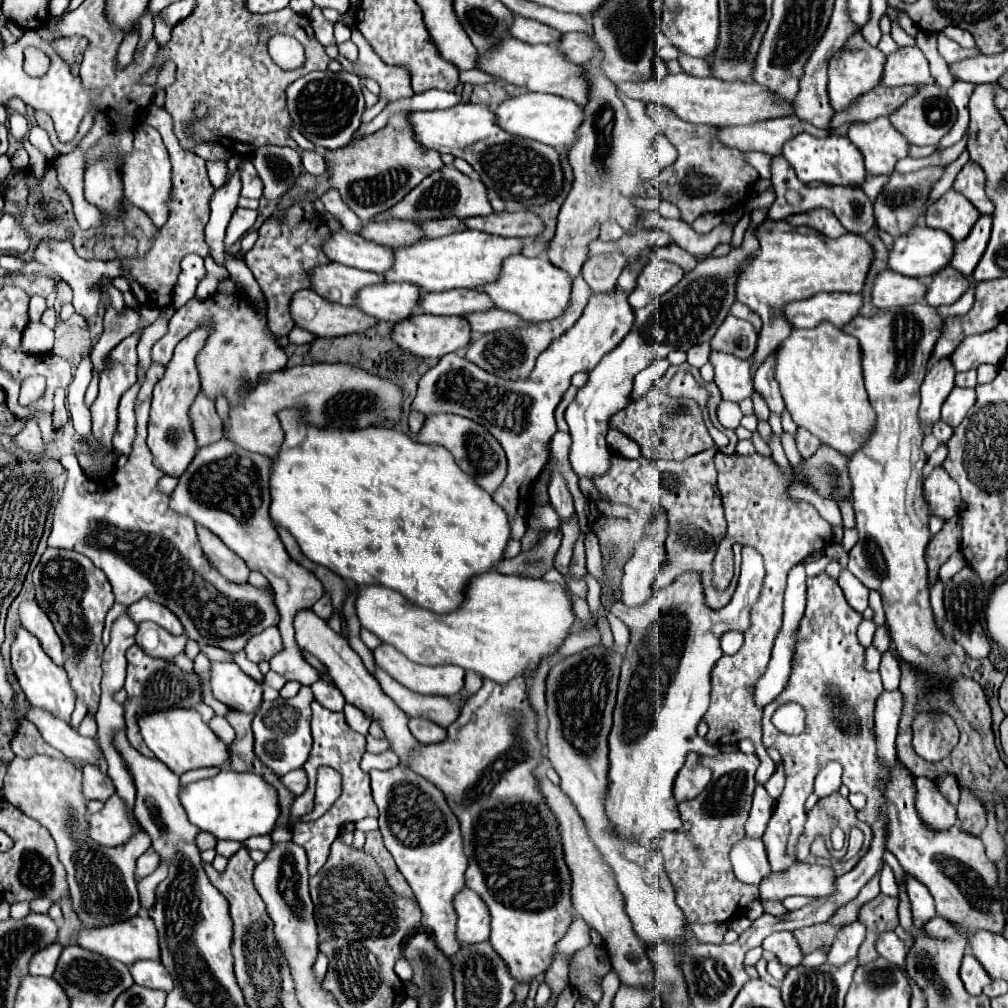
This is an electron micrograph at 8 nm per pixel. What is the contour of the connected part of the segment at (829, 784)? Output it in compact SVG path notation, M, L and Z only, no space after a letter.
M835 761L827 763L815 777L815 793L817 793L817 797L825 797L825 795L831 795L831 793L839 791L841 773L843 773L843 767L839 763L835 763Z

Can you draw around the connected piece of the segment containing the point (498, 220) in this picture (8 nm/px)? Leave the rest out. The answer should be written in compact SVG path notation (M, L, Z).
M503 211L501 215L491 213L489 217L467 217L461 221L467 229L477 229L499 237L533 237L543 231L543 221L529 211Z

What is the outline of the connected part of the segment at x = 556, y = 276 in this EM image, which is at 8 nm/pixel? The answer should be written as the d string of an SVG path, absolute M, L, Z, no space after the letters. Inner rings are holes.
M511 255L501 265L501 275L493 281L483 285L479 291L487 293L497 309L509 311L519 315L523 321L545 321L559 317L565 311L571 295L571 281L565 277L565 271L553 267L547 257L523 257Z

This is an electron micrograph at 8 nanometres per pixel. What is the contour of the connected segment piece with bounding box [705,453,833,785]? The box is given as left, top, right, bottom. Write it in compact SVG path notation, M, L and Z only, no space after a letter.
M717 453L715 455L715 465L719 471L719 491L723 497L723 507L725 507L725 517L727 517L727 535L723 537L723 541L719 543L717 555L715 555L715 565L721 567L721 547L731 547L733 543L741 543L741 545L749 545L753 547L765 563L765 579L763 579L763 589L761 595L757 599L757 603L751 609L751 625L745 631L745 641L743 647L735 653L735 655L723 655L713 671L711 671L711 705L705 713L705 723L709 725L709 733L705 735L705 741L709 741L711 745L737 745L741 739L751 739L755 745L755 753L761 761L759 769L757 769L757 781L759 783L767 783L767 779L773 775L775 771L775 763L771 761L771 757L767 755L767 749L761 743L761 713L763 709L755 703L753 699L753 689L759 681L759 677L765 673L769 657L771 657L771 649L773 649L773 641L779 633L781 627L781 613L783 613L783 591L785 591L785 583L787 583L787 573L793 565L801 563L807 555L815 553L815 551L823 551L829 543L831 543L831 525L819 515L819 511L803 501L787 501L785 497L785 489L789 487L789 483L793 479L785 479L779 471L779 467L771 461L765 459L761 455L751 455L751 457L743 457L743 455L725 455L725 453Z

